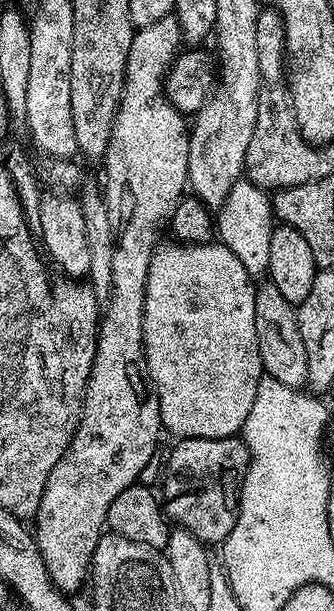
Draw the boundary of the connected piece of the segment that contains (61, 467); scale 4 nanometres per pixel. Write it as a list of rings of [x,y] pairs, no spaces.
[[[164,16],[156,23],[139,26],[132,34],[130,55],[126,55],[126,75],[118,111],[110,131],[108,146],[102,158],[104,181],[102,192],[110,215],[114,244],[110,255],[110,291],[99,318],[96,354],[84,396],[80,422],[70,447],[54,463],[54,471],[46,479],[40,506],[34,518],[36,546],[50,571],[50,579],[65,595],[85,588],[90,577],[92,556],[106,532],[108,508],[126,487],[137,484],[144,468],[156,453],[162,426],[160,404],[152,379],[148,375],[148,360],[144,354],[142,315],[146,303],[146,275],[150,269],[152,251],[158,243],[156,228],[160,220],[171,218],[174,207],[185,196],[188,185],[189,122],[179,113],[164,93],[164,76],[182,49],[180,24],[175,16]]]

